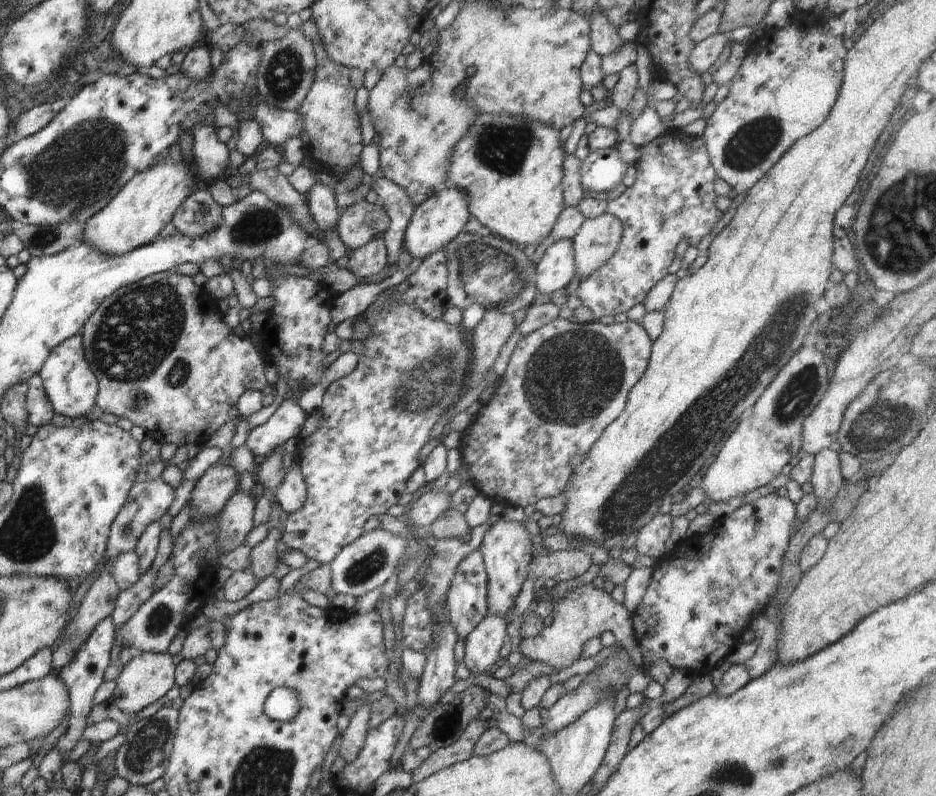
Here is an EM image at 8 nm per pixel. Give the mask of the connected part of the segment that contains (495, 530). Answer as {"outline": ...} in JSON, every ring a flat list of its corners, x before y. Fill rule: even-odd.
{"outline":[[520,521,502,522,493,526,483,538,480,552,487,572,487,605,490,613,505,617,514,607,516,597,524,584,527,567,535,553,529,534]]}

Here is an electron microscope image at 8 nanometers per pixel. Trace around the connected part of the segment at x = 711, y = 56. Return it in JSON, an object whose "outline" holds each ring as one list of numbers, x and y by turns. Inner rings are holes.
{"outline":[[720,31,716,35,696,43,689,56,690,68,700,76,706,70,713,70,725,55,728,42,728,32]]}

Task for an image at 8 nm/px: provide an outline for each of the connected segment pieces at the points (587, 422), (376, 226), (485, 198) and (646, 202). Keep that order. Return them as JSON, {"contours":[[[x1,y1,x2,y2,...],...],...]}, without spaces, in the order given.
{"contours":[[[558,317,542,326,542,328,523,336,512,351,506,370,501,376,501,384,498,386,494,397,489,402,482,404,482,408,473,416,474,419,469,427,461,433,461,445,458,448,462,453,462,466,470,473,470,480,477,492,492,499,495,503,501,502,512,507,520,506,526,511,542,498,552,498,552,496,561,494,569,484,573,472,600,438,604,429,624,412,630,389,642,378,644,371,647,369,652,343,644,327,631,320,603,325,598,321,577,323,575,319,561,319]],[[363,200,341,211,336,229,340,240,350,252,376,237,384,237,390,221,382,206]],[[512,113,479,114,447,158,449,184,446,188,467,195,468,214,477,218,495,236,503,236,521,248,528,244,548,243,551,241,550,231,565,207,562,181,566,151,560,139,560,130,542,121,525,119]],[[680,132,674,135,664,134,638,148,640,157,635,163,636,180,631,187,615,199,607,197,607,212,621,220,623,235,614,253,598,270,582,279,577,288,577,296,584,306,588,306,598,320,602,316,616,316,628,312,636,304,645,301,648,291,661,281,669,272,668,267,675,257,676,246,686,238,688,244,697,244,714,228,724,212,716,207,716,193,713,182,716,178,708,151,700,136,684,136]]]}

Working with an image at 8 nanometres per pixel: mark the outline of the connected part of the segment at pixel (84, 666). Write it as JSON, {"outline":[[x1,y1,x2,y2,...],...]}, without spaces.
{"outline":[[110,616,98,624,95,631,88,637,88,640,75,652,74,658,57,672,69,692,69,724,53,747,59,753,57,757,61,759,61,764,66,764,70,761,68,756,76,748,76,744,81,740,82,733,87,727,86,719,93,707,94,692,105,680,104,672,106,672,106,668,112,664,110,659,112,652,110,650,112,650,114,637,115,625]]}

